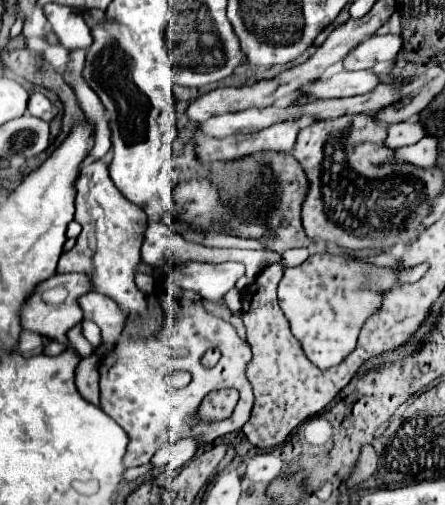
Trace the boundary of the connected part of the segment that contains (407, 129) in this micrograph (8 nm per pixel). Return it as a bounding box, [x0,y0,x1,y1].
[386,120,426,148]

